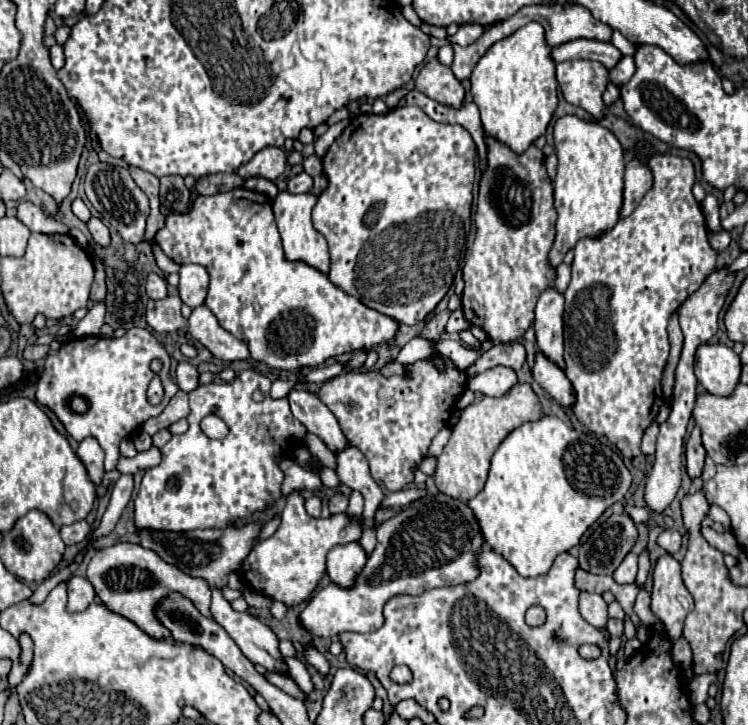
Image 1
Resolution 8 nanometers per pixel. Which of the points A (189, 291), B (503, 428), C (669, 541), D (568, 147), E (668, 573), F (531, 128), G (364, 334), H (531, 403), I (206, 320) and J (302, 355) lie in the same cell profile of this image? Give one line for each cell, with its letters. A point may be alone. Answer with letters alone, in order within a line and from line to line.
A
B H
C
D
E
F
G J
I

